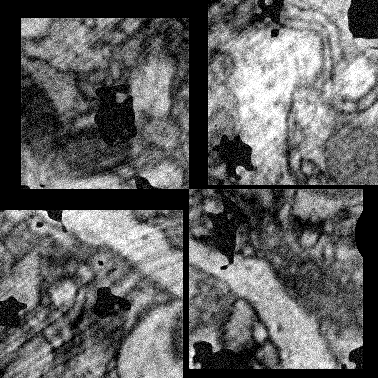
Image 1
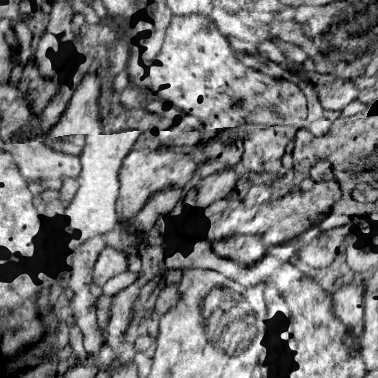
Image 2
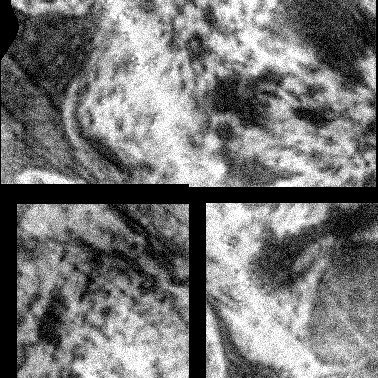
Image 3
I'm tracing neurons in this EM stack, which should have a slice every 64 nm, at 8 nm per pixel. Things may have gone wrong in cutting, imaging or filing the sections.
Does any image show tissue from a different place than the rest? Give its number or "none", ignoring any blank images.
3

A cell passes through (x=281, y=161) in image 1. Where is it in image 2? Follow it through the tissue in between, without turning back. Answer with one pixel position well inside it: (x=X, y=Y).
(x=202, y=77)

